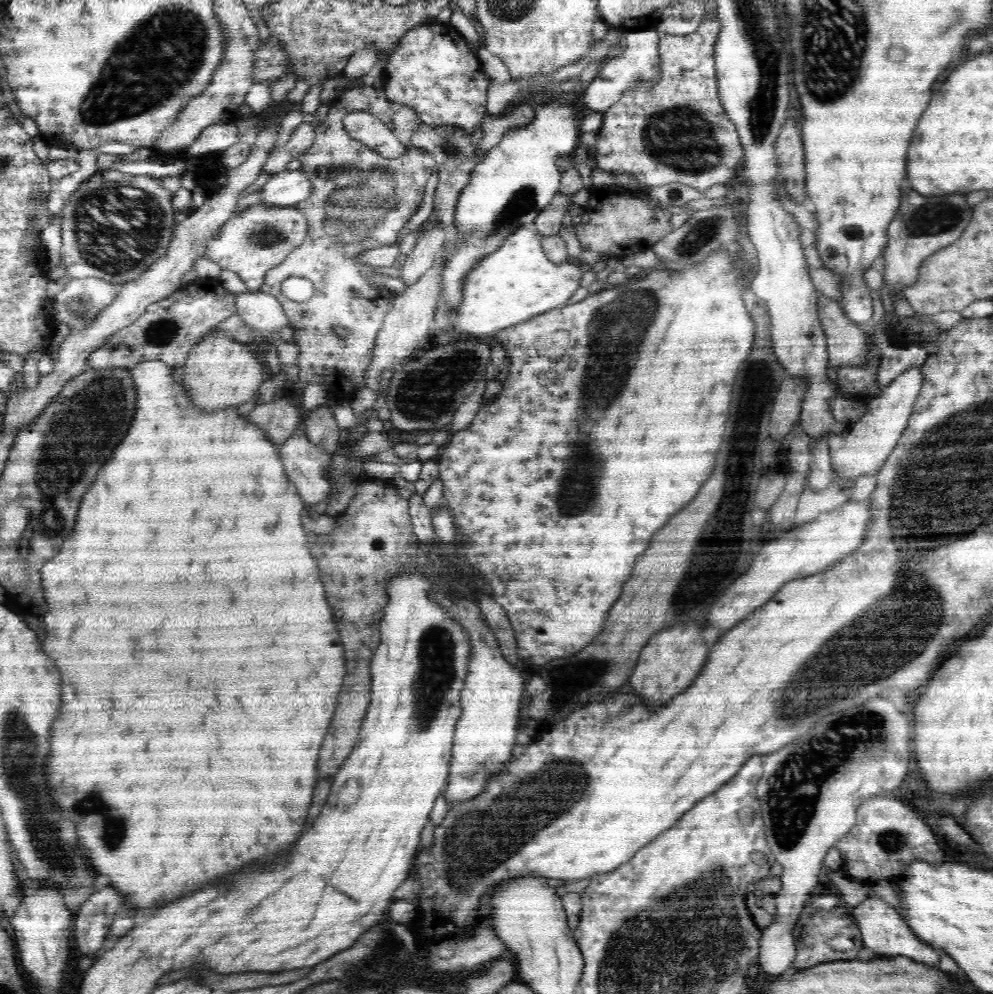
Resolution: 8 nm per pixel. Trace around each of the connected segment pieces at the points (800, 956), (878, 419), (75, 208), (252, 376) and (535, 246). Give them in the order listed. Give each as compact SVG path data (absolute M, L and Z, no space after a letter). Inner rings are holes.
M845 906L829 911L824 909L816 911L810 917L810 922L803 926L803 930L798 930L796 938L796 958L791 964L796 971L822 964L822 962L834 963L836 960L852 960L864 948L860 942L860 929Z
M921 367L908 368L868 402L864 416L859 418L854 425L844 427L840 434L830 434L827 441L831 465L839 476L838 482L848 482L848 480L854 480L864 474L866 476L877 474L906 428L915 400L920 394L922 383Z
M107 168L104 172L97 172L86 180L69 196L60 213L62 217L60 232L61 258L68 268L70 278L98 278L119 286L124 282L135 280L158 258L166 256L168 246L172 242L172 234L179 224L180 217L183 216L174 211L172 207L174 195L162 187L160 182L161 178L132 176Z
M214 330L198 341L188 353L182 370L183 388L191 403L204 412L238 407L255 396L260 384L269 377L265 360L254 348Z
M534 225L518 228L508 236L500 248L477 262L477 267L465 276L462 300L451 318L450 330L472 336L494 335L510 326L543 315L566 305L582 282L582 274L589 267L569 260L554 264L548 260L541 245L541 236Z

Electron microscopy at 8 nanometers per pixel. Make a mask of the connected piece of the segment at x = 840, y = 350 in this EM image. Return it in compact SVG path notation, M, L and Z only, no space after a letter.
M820 292L817 293L817 307L827 340L826 372L831 374L831 370L838 370L841 366L865 365L869 361L866 327L848 320L841 304Z

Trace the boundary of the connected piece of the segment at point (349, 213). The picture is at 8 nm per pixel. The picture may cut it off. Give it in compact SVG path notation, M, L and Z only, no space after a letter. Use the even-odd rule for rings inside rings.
M364 85L361 88L348 89L343 96L336 98L332 103L326 118L317 123L313 143L297 156L301 170L313 184L310 196L295 205L307 218L308 236L296 250L293 250L284 259L282 264L271 268L266 273L259 290L271 294L280 301L288 318L288 325L294 332L295 343L300 349L297 360L300 372L295 380L295 388L298 393L302 394L308 384L322 383L322 386L327 386L328 390L332 391L332 399L345 398L351 402L353 394L361 389L366 382L366 373L364 372L366 372L369 360L372 358L377 334L380 332L388 312L390 312L389 304L392 303L394 295L387 286L371 280L374 275L381 273L367 264L361 264L357 260L357 256L364 251L382 245L394 245L400 242L398 234L404 224L419 209L418 206L422 202L426 182L434 170L436 161L429 152L414 148L411 145L412 135L423 123L417 113L408 106L388 100L383 88L376 89L373 85ZM356 110L372 113L388 128L392 129L396 138L406 147L404 154L389 160L375 150L368 148L363 142L354 140L344 128L343 120L348 112L356 112ZM322 166L339 170L339 175L336 175L335 179L324 179L319 175ZM291 276L306 278L314 285L314 294L308 300L296 302L284 296L281 289L282 283ZM337 326L350 330L350 333L338 336L334 333L334 328Z

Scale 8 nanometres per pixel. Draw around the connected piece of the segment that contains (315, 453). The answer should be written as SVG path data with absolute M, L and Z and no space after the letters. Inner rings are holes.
M298 430L279 446L279 454L284 462L284 470L298 488L298 495L306 510L329 496L328 477L321 473L325 466L331 464L330 453L312 444L307 435Z

